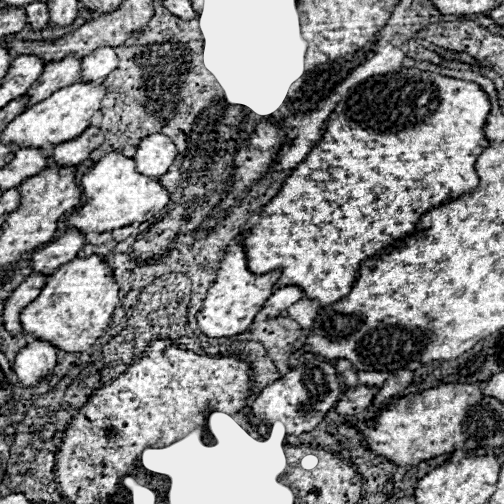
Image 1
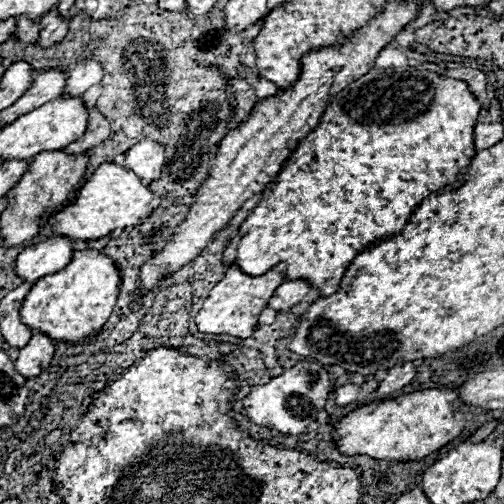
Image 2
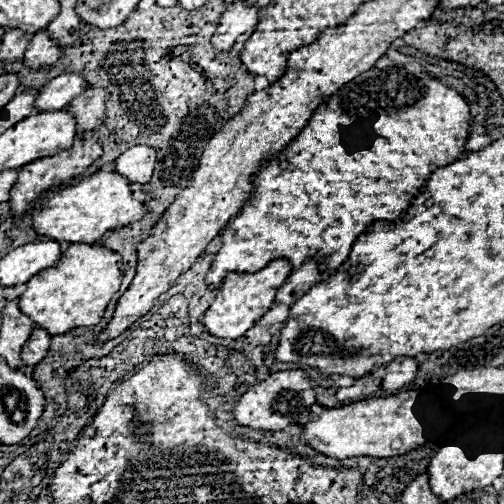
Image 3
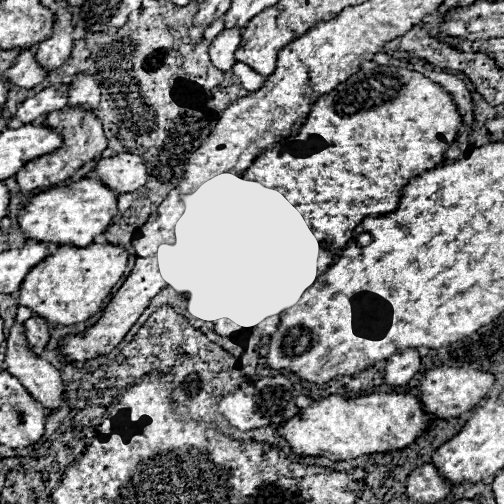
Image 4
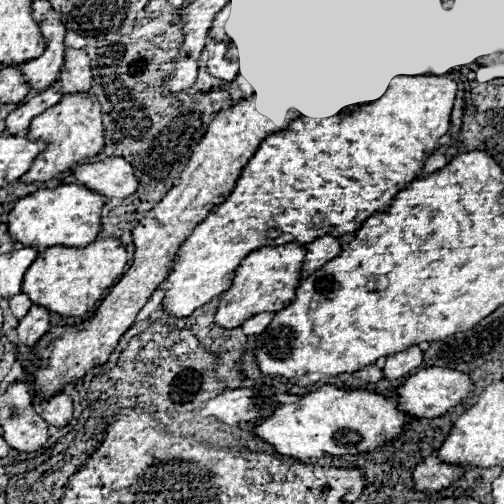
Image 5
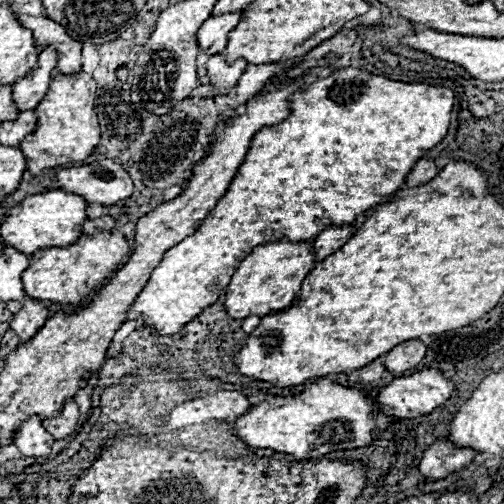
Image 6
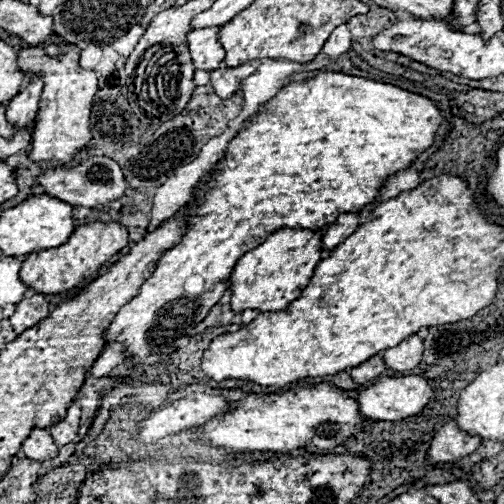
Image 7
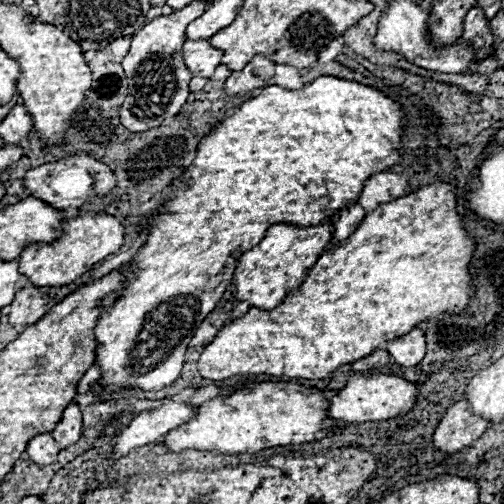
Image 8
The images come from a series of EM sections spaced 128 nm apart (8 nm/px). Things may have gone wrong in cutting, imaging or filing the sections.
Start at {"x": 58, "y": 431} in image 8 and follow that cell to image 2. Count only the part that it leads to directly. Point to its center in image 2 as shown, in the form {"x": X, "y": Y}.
{"x": 16, "y": 334}

